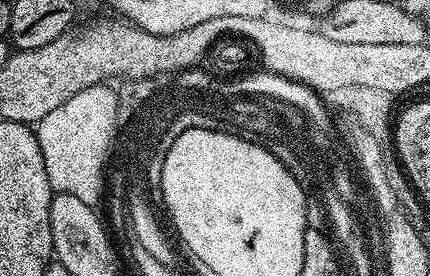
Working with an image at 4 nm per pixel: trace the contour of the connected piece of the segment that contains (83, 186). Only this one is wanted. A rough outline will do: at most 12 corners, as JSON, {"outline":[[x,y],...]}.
{"outline":[[99,92],[71,96],[36,123],[54,194],[100,185],[113,126]]}

